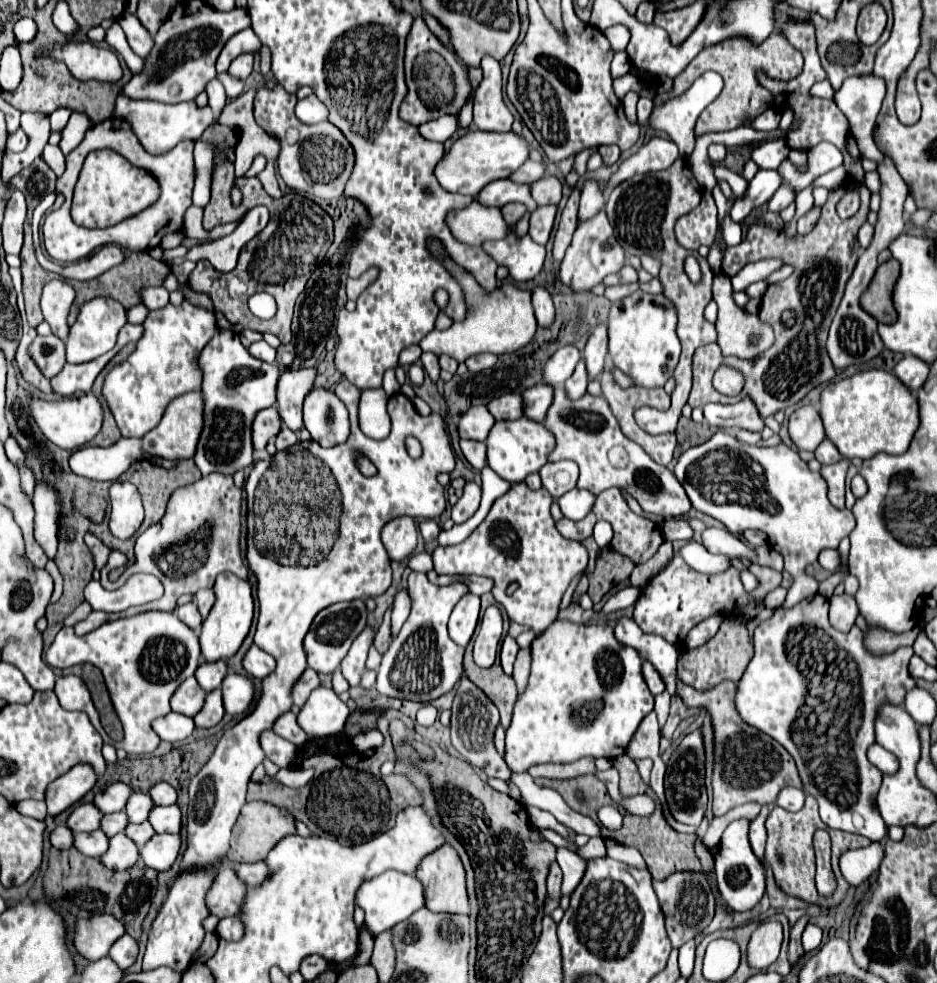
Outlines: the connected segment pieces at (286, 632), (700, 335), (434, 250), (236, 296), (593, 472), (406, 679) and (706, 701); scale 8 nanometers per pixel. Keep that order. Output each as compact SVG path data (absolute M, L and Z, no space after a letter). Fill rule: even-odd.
M345 378L335 386L335 394L339 396L339 400L347 406L349 410L349 420L351 420L351 434L347 438L345 444L335 446L335 448L321 448L317 442L309 442L309 452L313 456L319 456L329 470L333 472L333 478L339 484L341 496L343 496L343 514L339 520L339 538L335 540L335 546L331 548L329 556L315 564L315 566L283 566L267 556L263 556L256 547L254 540L255 535L255 492L257 492L257 484L261 480L261 476L265 474L265 470L269 470L269 461L260 460L253 465L253 470L245 482L244 489L247 493L247 560L251 570L255 572L259 584L257 584L257 598L259 598L259 620L257 620L257 632L255 632L255 644L265 650L267 654L271 654L277 660L277 668L271 676L267 676L263 680L263 696L261 696L261 706L255 706L253 712L249 712L249 716L245 716L239 724L235 724L231 730L225 730L223 738L219 740L211 760L201 768L201 772L191 780L189 786L189 810L187 810L187 850L183 854L183 862L181 862L181 870L193 868L193 866L211 866L217 860L223 860L223 856L229 850L229 838L231 838L231 828L241 812L241 806L245 804L245 790L247 784L251 780L251 774L255 770L255 766L259 766L265 756L263 750L259 748L259 736L263 730L269 730L271 724L275 724L275 720L291 710L293 701L291 699L291 690L299 676L307 670L307 660L305 660L305 650L303 650L303 638L315 618L315 614L335 602L343 602L343 600L355 600L355 598L371 598L371 596L379 596L383 594L387 588L391 586L391 566L389 566L389 556L383 548L381 536L379 532L383 530L383 524L387 524L387 520L399 518L399 516L411 516L411 518L439 518L445 508L447 508L447 500L445 500L445 488L437 482L437 474L441 472L453 472L455 468L455 454L445 430L445 418L441 414L429 414L429 416L419 416L413 402L399 394L393 394L389 398L389 416L391 416L391 434L383 440L373 440L369 436L365 436L359 428L359 398L361 398L361 390L355 388L353 384L349 384ZM413 436L423 444L423 454L419 458L411 458L407 454L405 448L405 440ZM363 452L375 466L377 466L377 474L373 478L363 476L357 466L355 466L355 454Z
M677 158L667 170L659 170L659 172L647 172L647 174L639 174L633 176L631 180L625 180L623 184L615 186L615 190L611 192L611 196L607 198L607 216L613 224L615 230L615 238L619 240L619 244L623 246L627 256L641 256L641 254L649 254L659 258L661 262L661 284L665 288L665 296L675 304L677 314L679 314L679 326L677 326L677 336L683 344L683 352L679 358L679 364L675 368L675 390L671 394L671 408L667 412L657 412L656 409L650 407L639 408L635 412L635 420L643 430L647 430L649 434L665 434L665 432L675 432L677 422L681 418L681 410L687 404L687 396L691 390L691 356L695 352L695 348L705 346L715 342L717 334L715 334L715 326L709 324L703 318L703 310L705 306L711 302L711 284L713 284L713 270L709 266L707 260L703 260L703 256L699 256L699 252L693 252L693 256L699 260L701 264L701 272L703 278L699 284L693 284L687 274L683 272L683 260L689 256L689 252L677 244L675 234L673 234L673 226L675 220L687 212L691 212L693 208L697 208L701 202L701 188L697 184L697 180L693 178L687 162L683 158Z
M429 238L427 246L429 246L431 256L435 260L439 260L449 270L449 274L455 276L455 280L463 288L467 316L461 322L453 322L451 328L447 328L447 330L429 332L423 338L423 342L419 344L423 348L423 352L433 352L437 356L447 354L447 356L455 358L457 362L465 362L469 356L483 354L483 352L491 352L497 356L511 354L517 348L523 348L525 344L531 342L535 328L537 328L537 320L533 314L529 290L521 290L515 284L501 284L493 292L487 292L485 288L479 288L477 280L465 268L461 268L459 264L455 264L451 260L451 256L447 254L447 250L443 248L443 244L437 238Z
M221 156L217 162L217 172L213 174L213 196L211 202L205 206L205 218L203 226L213 228L217 224L239 220L243 214L247 214L253 206L263 204L271 212L269 224L247 244L243 246L239 254L239 262L235 270L231 272L217 272L211 262L201 260L197 262L197 268L189 276L189 286L195 292L207 292L213 298L215 304L215 318L219 328L229 328L233 332L241 332L245 328L257 330L257 332L273 332L283 344L291 342L291 316L297 296L303 292L309 276L317 268L319 256L313 254L313 248L329 248L333 238L333 218L327 216L327 212L315 204L313 200L299 196L295 192L283 196L281 200L273 200L263 190L261 182L257 178L237 178L233 164L227 164ZM239 188L243 198L241 204L235 206L231 202L231 190ZM255 292L269 292L277 300L277 314L271 320L259 320L255 318L249 308L247 300Z
M555 388L555 400L547 412L543 424L555 434L557 446L549 454L549 460L573 460L579 466L577 488L601 494L607 488L625 488L647 514L661 516L663 520L683 518L691 510L689 496L685 494L679 480L665 466L653 462L647 452L623 436L615 416L609 410L605 398L585 394L581 400L567 400L563 388ZM577 420L577 422L573 422Z
M411 572L409 574L409 598L411 614L403 624L399 636L391 642L389 650L383 654L383 662L377 670L375 688L383 696L405 698L413 702L431 702L447 694L459 676L463 674L463 652L465 648L457 646L447 634L447 622L453 606L465 596L469 588L465 584L435 586L427 580L427 574Z
M677 682L677 690L687 706L705 706L713 718L715 726L715 770L713 770L713 814L723 816L731 808L757 802L757 804L773 804L777 794L785 786L803 788L799 772L795 768L795 760L789 752L759 732L753 726L747 726L739 712L735 712L735 682L721 682L719 686L699 692L691 686Z

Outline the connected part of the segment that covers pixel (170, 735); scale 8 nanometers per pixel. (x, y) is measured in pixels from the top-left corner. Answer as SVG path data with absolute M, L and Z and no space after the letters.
M169 712L167 716L157 718L153 722L153 728L155 728L155 732L159 734L161 740L181 742L181 740L185 740L185 738L189 738L193 734L195 722L189 716L183 716L183 714L177 714L177 712Z

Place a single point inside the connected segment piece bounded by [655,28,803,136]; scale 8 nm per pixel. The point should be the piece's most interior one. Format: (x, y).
(743, 99)

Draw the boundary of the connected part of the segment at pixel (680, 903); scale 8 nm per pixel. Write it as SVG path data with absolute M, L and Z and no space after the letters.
M675 872L667 880L661 880L659 884L653 884L661 910L665 914L665 926L669 940L673 948L677 950L687 940L693 940L699 932L703 932L713 916L715 916L715 898L709 886L709 878L703 872Z

